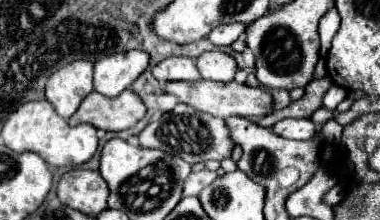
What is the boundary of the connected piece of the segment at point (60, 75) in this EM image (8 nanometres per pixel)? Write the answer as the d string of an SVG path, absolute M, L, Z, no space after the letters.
M76 60L48 78L46 100L62 118L70 118L80 102L92 92L92 68L94 64L90 60Z

